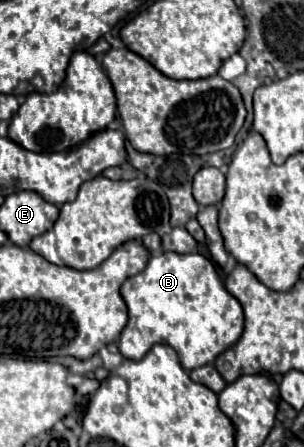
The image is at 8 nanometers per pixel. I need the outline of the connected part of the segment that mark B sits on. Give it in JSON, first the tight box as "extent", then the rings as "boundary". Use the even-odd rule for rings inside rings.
{"extent":[119,253,243,371],"boundary":[[[199,253],[151,255],[147,267],[121,285],[121,297],[129,311],[129,321],[119,337],[119,353],[125,359],[137,361],[149,351],[149,347],[157,343],[167,343],[177,351],[181,365],[191,371],[195,367],[213,363],[215,357],[221,355],[221,351],[229,349],[241,337],[243,331],[243,309],[239,301],[225,289],[215,271],[215,265]]]}

